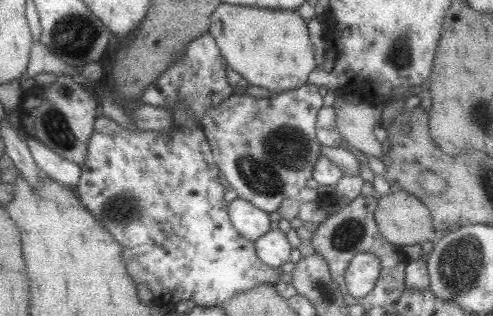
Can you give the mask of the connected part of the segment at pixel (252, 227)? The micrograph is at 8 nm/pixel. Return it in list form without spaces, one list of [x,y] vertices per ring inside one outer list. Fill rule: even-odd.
[[[236,198],[229,203],[229,218],[240,236],[256,242],[272,228],[270,214],[254,206],[249,200]]]

